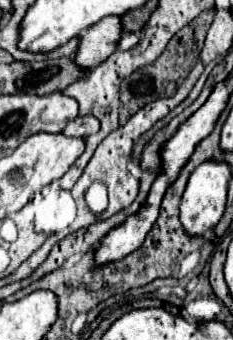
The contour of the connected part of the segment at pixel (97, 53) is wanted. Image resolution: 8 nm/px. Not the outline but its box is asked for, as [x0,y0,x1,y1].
[76,16,122,70]

